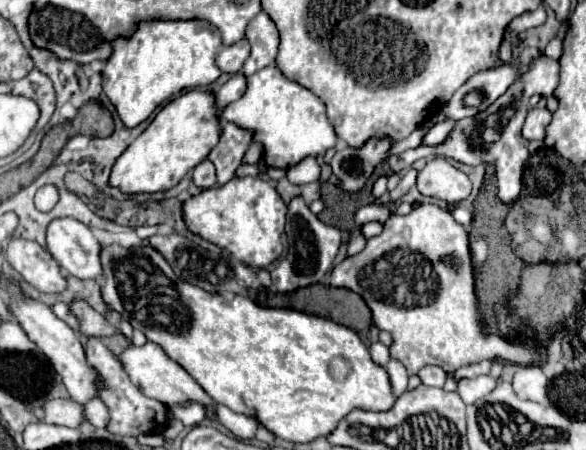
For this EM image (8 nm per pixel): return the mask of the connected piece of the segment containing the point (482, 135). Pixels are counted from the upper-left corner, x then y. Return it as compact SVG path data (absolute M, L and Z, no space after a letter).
M541 56L535 60L535 64L521 74L521 78L499 98L495 100L487 110L479 112L475 118L463 118L459 122L451 122L453 128L437 146L419 146L419 158L421 156L447 156L453 160L459 160L463 164L493 164L497 168L497 180L499 180L499 200L511 204L519 198L521 186L523 186L523 166L529 160L529 140L521 136L521 126L525 120L525 114L529 110L529 98L533 94L553 94L555 86L559 84L559 62L547 56Z

